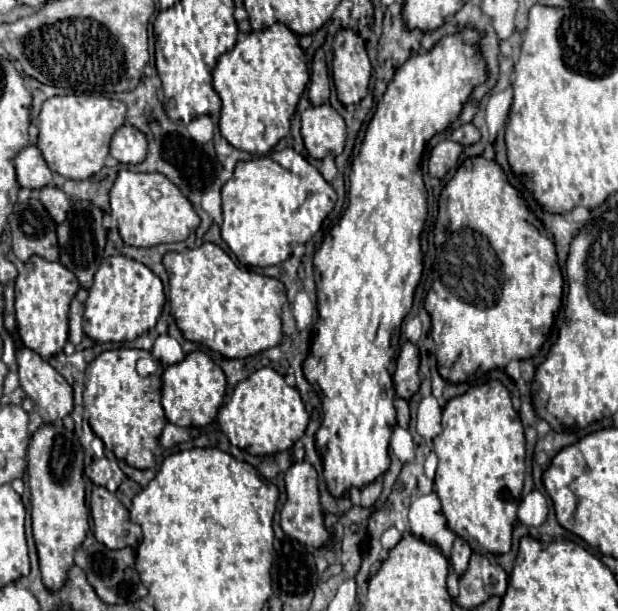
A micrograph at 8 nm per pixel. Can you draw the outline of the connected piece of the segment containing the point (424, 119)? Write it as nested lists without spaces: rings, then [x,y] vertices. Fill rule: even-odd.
[[[463,28],[463,32],[455,32],[453,36],[445,36],[443,40],[439,40],[439,44],[435,44],[435,48],[431,48],[431,52],[425,52],[421,56],[415,56],[411,60],[407,60],[407,64],[401,64],[395,72],[395,76],[391,78],[391,82],[387,84],[387,92],[383,94],[369,126],[367,126],[367,134],[365,140],[361,144],[359,156],[353,160],[353,168],[351,168],[351,176],[349,176],[349,206],[343,214],[343,218],[337,222],[337,226],[331,228],[329,240],[323,240],[319,250],[315,252],[315,284],[317,294],[317,310],[319,310],[319,318],[317,318],[317,334],[313,338],[313,344],[309,348],[309,354],[303,362],[303,374],[307,378],[307,382],[313,386],[313,390],[317,392],[317,396],[323,402],[323,422],[321,428],[317,430],[317,450],[323,454],[323,466],[325,466],[325,482],[327,488],[333,496],[343,496],[349,492],[351,486],[365,486],[377,478],[381,478],[385,474],[385,470],[389,468],[389,440],[391,440],[391,432],[393,426],[397,424],[395,420],[395,388],[393,388],[393,380],[389,374],[389,366],[395,358],[395,352],[399,350],[399,334],[401,334],[401,322],[403,318],[409,314],[411,304],[413,304],[413,294],[415,288],[421,280],[421,272],[423,272],[423,260],[421,260],[421,244],[419,244],[419,236],[421,230],[425,226],[425,218],[427,218],[427,190],[423,184],[423,172],[421,172],[421,156],[425,150],[427,140],[431,140],[435,134],[443,132],[447,126],[451,126],[459,112],[463,110],[465,102],[469,100],[471,92],[475,86],[483,84],[483,80],[487,80],[487,68],[483,68],[483,60],[479,60],[479,52],[475,52],[475,40],[479,40],[479,36],[475,36],[475,32],[471,32],[471,28]]]

